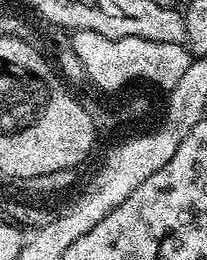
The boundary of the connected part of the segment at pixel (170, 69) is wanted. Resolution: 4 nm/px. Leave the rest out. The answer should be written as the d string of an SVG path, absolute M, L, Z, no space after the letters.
M85 29L75 30L71 37L70 47L82 54L92 76L107 87L120 85L125 78L133 77L136 73L153 77L163 85L174 87L178 79L182 79L190 60L189 50L181 43L158 43L137 37L107 37L98 35L98 31Z

